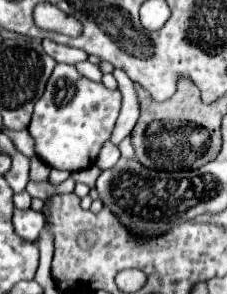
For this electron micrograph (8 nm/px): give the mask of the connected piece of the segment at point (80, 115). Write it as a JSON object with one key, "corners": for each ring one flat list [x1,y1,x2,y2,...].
{"corners":[[57,64,45,94,35,104,31,122,27,126,33,142,35,154,51,168,59,170,83,170,95,164,99,150,105,140,109,140,115,120,121,108,121,92,109,90,101,82,93,82,77,72,75,66]]}

